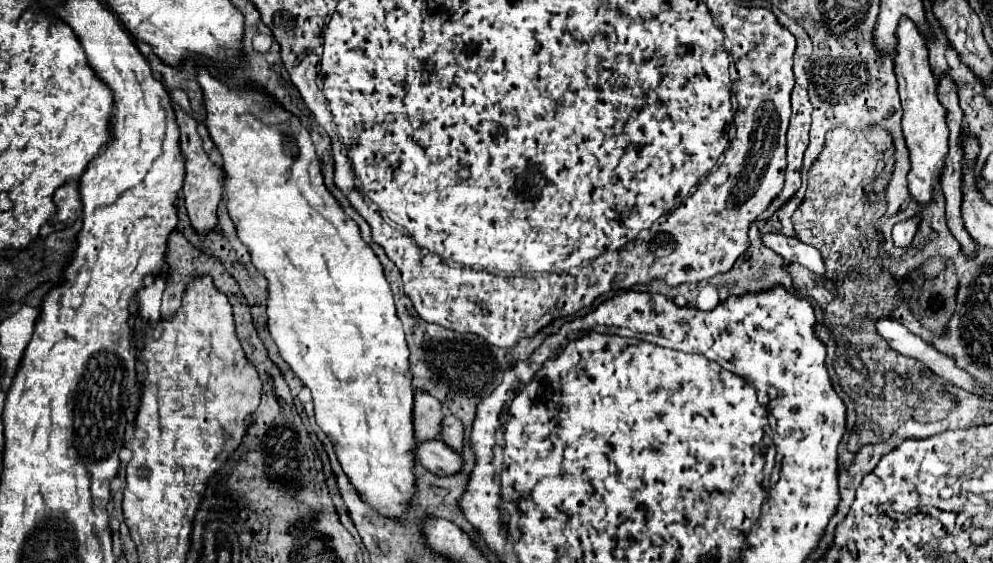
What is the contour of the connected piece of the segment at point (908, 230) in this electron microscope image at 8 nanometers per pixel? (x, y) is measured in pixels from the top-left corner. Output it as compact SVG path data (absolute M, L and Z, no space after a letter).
M910 218L910 220L904 220L904 222L898 222L892 230L892 242L896 248L906 248L914 234L916 234L916 226L918 226L918 218Z

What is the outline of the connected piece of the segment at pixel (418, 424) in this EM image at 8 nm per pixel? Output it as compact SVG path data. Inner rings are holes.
M414 392L414 436L416 440L432 440L438 438L442 412L440 402L434 400L428 392Z

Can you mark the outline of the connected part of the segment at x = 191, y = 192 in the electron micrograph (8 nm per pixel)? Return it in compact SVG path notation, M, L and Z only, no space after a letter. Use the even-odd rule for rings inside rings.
M174 106L176 110L176 122L180 126L180 148L184 152L184 158L186 158L186 180L184 180L184 188L182 188L182 194L184 194L184 202L186 202L186 210L188 210L188 218L192 222L192 228L198 232L198 234L210 234L212 230L216 230L218 226L218 204L222 200L222 192L224 192L224 182L222 182L222 170L210 162L210 158L206 156L204 148L202 148L202 138L196 130L198 122L184 114L178 106Z

